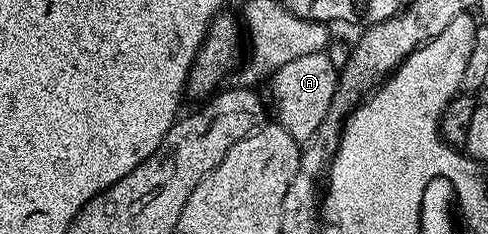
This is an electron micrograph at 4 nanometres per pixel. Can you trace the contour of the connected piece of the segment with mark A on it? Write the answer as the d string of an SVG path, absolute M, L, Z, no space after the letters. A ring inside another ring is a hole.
M322 51L295 58L278 68L269 80L271 83L269 102L272 111L273 108L275 110L274 117L300 144L310 140L319 124L323 122L336 90L339 72L327 55L328 53Z

